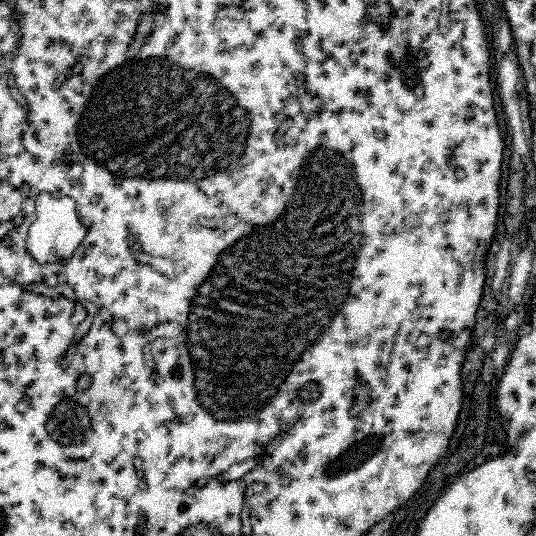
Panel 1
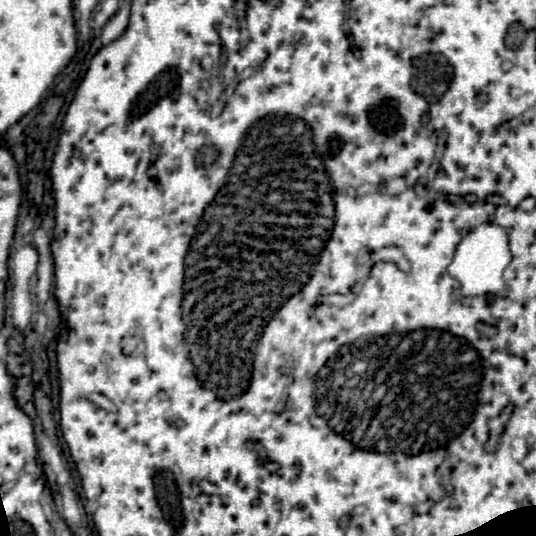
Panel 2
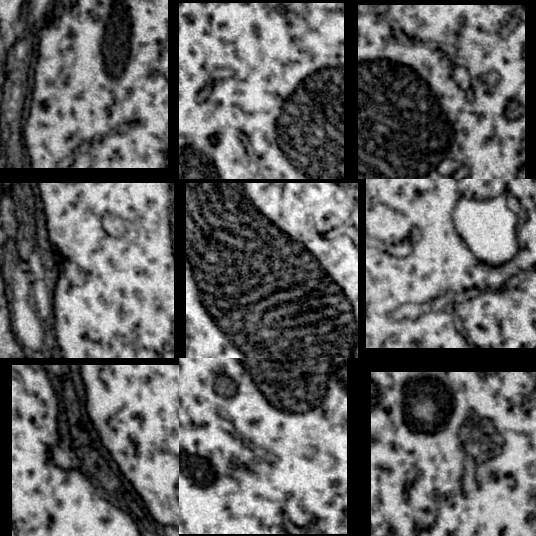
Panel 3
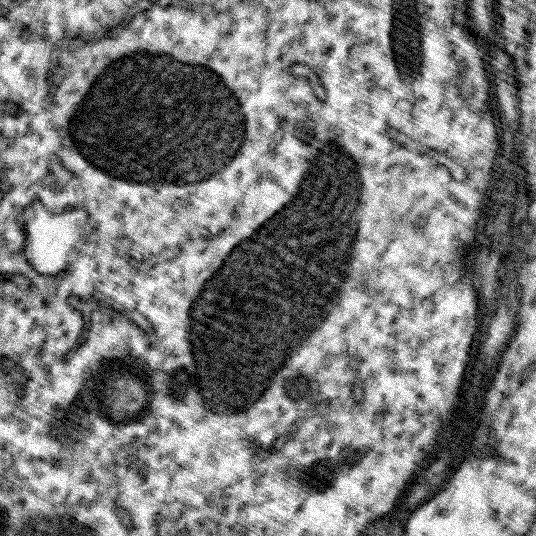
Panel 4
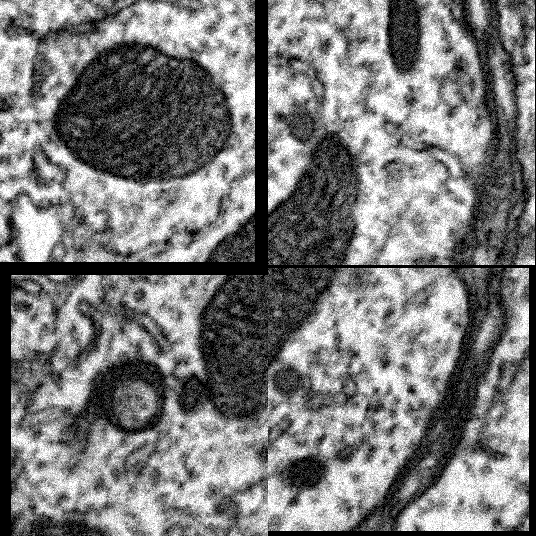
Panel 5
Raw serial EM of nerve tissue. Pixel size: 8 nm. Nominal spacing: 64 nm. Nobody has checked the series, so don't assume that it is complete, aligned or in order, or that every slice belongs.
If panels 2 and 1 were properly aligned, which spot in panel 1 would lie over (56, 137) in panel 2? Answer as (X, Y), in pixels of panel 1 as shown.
(448, 438)

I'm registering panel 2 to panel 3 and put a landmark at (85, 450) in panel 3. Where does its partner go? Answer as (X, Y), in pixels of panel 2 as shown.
(42, 136)

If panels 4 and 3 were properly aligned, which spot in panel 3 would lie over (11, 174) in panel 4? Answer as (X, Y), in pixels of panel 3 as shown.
(512, 178)

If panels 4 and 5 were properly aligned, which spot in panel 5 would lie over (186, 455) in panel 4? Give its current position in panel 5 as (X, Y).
(196, 461)

